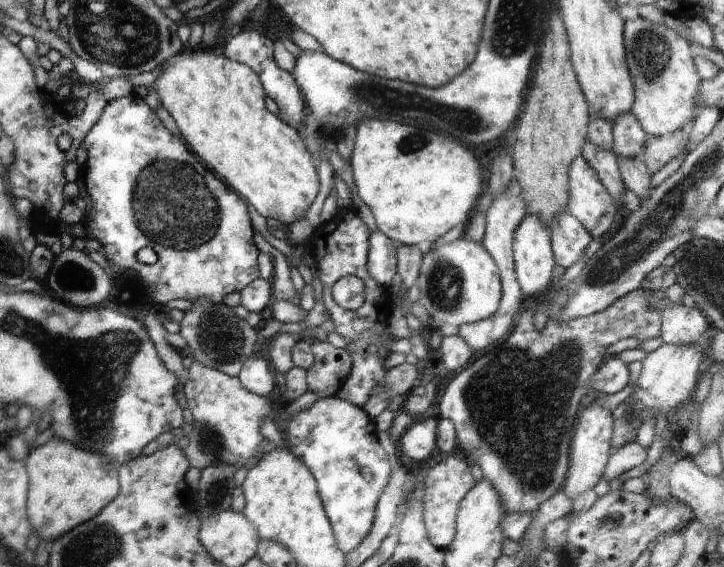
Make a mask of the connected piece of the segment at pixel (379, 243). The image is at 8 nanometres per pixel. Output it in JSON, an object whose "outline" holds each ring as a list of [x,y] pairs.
{"outline":[[[382,232],[372,233],[369,237],[369,252],[366,271],[382,288],[389,288],[397,274],[395,250],[398,244],[390,241]]]}

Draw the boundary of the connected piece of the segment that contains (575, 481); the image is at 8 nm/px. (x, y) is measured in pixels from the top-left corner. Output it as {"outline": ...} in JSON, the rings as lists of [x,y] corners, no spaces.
{"outline":[[[598,401],[593,402],[582,412],[582,416],[579,418],[580,423],[575,426],[575,432],[571,439],[567,478],[563,483],[562,492],[568,499],[572,499],[572,502],[582,492],[595,487],[603,476],[606,464],[612,454],[613,414],[612,411],[603,408]]]}

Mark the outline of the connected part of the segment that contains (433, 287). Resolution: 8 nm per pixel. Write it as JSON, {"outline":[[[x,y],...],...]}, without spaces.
{"outline":[[[460,239],[434,246],[419,269],[419,304],[436,321],[439,327],[476,323],[490,316],[499,308],[502,295],[499,269],[492,256],[480,243]]]}

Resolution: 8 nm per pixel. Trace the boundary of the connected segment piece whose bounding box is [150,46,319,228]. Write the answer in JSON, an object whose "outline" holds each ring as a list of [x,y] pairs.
{"outline":[[[185,46],[179,54],[171,57],[165,64],[165,70],[161,73],[161,76],[152,84],[150,88],[156,90],[161,99],[163,108],[171,115],[174,123],[177,125],[179,134],[184,141],[186,146],[190,146],[190,150],[206,164],[212,168],[214,174],[218,174],[234,192],[238,192],[240,198],[246,200],[246,204],[254,206],[258,214],[268,218],[274,218],[281,222],[285,228],[289,228],[298,220],[307,216],[308,209],[314,202],[314,199],[319,192],[319,176],[316,172],[315,163],[313,162],[313,156],[307,151],[307,147],[302,138],[302,131],[300,131],[296,126],[292,126],[290,123],[285,123],[282,118],[271,114],[265,106],[266,94],[262,89],[260,80],[248,66],[244,64],[230,61],[223,55],[216,56],[212,49],[206,49],[198,47],[196,49],[189,48]]]}

